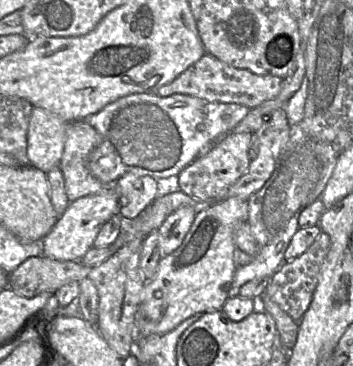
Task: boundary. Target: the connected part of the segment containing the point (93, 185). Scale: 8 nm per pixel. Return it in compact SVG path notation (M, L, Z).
M85 120L67 122L64 150L59 167L65 180L69 202L84 196L103 193L113 187L101 183L88 169L89 156L99 141L98 132Z

